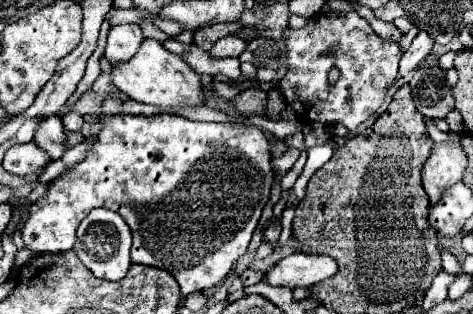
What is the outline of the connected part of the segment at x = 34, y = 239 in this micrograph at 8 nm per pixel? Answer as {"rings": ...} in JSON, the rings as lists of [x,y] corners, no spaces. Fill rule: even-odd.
{"rings":[[[108,95],[98,111],[98,121],[102,123],[100,133],[96,135],[94,145],[90,147],[90,151],[84,155],[84,159],[80,163],[76,163],[72,169],[66,169],[60,177],[52,179],[48,185],[48,191],[44,197],[40,197],[36,203],[32,203],[30,207],[30,215],[28,221],[22,227],[22,239],[24,239],[24,247],[30,249],[32,253],[60,253],[60,251],[68,251],[74,247],[76,243],[76,229],[80,225],[80,221],[98,207],[104,209],[112,209],[118,215],[122,215],[122,219],[128,223],[128,227],[132,229],[132,263],[140,263],[140,265],[150,265],[150,267],[158,267],[158,269],[166,269],[170,275],[174,275],[174,279],[178,281],[182,295],[190,295],[196,291],[204,291],[210,287],[216,287],[224,281],[224,277],[234,269],[236,261],[246,253],[248,243],[252,239],[252,233],[258,225],[258,219],[262,215],[262,209],[270,197],[270,187],[272,187],[272,167],[270,167],[270,147],[268,147],[268,139],[266,135],[258,129],[258,127],[246,127],[246,125],[230,125],[230,123],[200,123],[200,121],[190,121],[186,117],[180,115],[170,115],[170,113],[158,113],[158,115],[132,115],[132,113],[124,113],[122,111],[122,101]]]}

